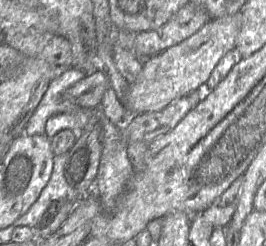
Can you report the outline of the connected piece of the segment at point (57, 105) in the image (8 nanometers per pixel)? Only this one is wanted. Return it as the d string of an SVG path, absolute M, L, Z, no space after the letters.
M67 68L53 81L39 102L36 110L29 119L25 133L27 135L46 135L47 120L58 113L64 113L76 106L65 100L64 92L76 82L85 78L87 74L76 68Z

